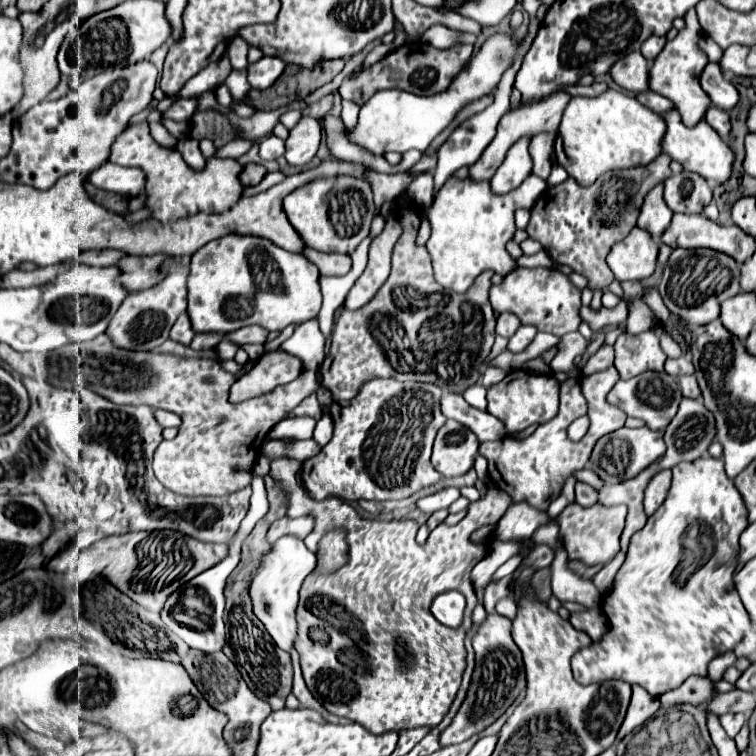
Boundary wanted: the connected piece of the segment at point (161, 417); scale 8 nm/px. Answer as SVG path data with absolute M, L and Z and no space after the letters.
M156 409L154 415L156 415L156 421L158 421L162 427L178 427L178 425L180 425L180 417L178 417L176 413Z

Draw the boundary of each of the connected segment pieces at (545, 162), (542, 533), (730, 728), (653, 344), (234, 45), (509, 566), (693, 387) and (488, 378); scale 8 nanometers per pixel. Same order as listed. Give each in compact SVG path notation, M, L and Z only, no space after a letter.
M540 133L536 137L532 137L530 141L530 155L532 155L532 161L534 161L534 167L532 167L532 173L542 177L542 179L548 179L550 175L550 167L552 167L552 161L550 161L550 155L552 155L552 147L554 147L554 133Z
M546 523L546 525L538 527L538 531L534 531L534 535L530 539L536 545L538 543L556 543L556 535L558 535L558 525L556 523Z
M728 713L728 715L720 717L720 723L722 723L724 731L728 733L728 737L736 737L736 733L746 723L746 715L742 715L742 713Z
M652 331L640 335L626 333L614 343L614 349L614 367L622 379L632 379L644 371L664 371L666 355L660 347L660 339L656 339Z
M234 37L230 41L230 47L228 47L228 55L230 55L230 63L232 63L232 69L244 69L248 59L248 45L244 43L244 39L238 39Z
M515 555L511 557L507 562L498 568L496 573L493 575L494 581L498 581L503 577L512 575L519 567L523 557L521 555Z
M694 375L682 377L680 379L680 387L682 387L684 397L690 397L690 399L698 399L700 397L700 389L698 389L698 383L696 383L696 377Z
M488 367L486 371L484 371L484 375L482 375L482 385L488 389L488 387L492 387L494 383L498 383L498 381L502 381L504 379L504 371L502 369L496 369L496 367Z

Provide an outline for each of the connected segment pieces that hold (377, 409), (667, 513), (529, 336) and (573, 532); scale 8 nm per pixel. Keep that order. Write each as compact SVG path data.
M374 379L344 405L332 405L334 437L318 455L302 463L300 479L310 499L340 497L358 499L404 499L442 479L430 463L438 427L446 421L440 411L442 389L432 383Z
M700 457L696 461L690 463L678 463L672 467L674 479L672 479L672 487L670 493L666 497L666 501L660 505L660 509L648 519L646 527L638 533L632 535L628 551L626 551L626 561L622 563L622 567L618 569L614 583L610 587L610 591L602 597L602 611L608 617L608 625L610 629L606 631L606 635L598 641L592 643L588 647L582 647L578 653L574 653L572 657L572 671L574 671L574 679L582 685L590 685L590 683L602 683L608 679L620 679L626 681L630 685L640 685L644 687L650 695L660 697L666 691L672 691L674 687L680 687L688 677L698 675L698 677L706 677L708 675L708 663L718 657L724 655L726 651L734 649L736 643L742 639L744 631L750 627L750 619L746 615L746 609L742 607L742 601L738 597L738 591L734 589L734 571L738 565L738 537L740 533L748 527L748 517L746 517L746 503L740 495L740 491L734 487L732 479L728 479L726 471L724 471L724 463L722 459L714 459L714 457Z
M522 325L522 327L510 337L510 341L508 341L508 351L512 351L512 353L524 351L524 349L530 345L530 341L534 339L536 331L538 331L538 329L532 327L532 325Z
M570 503L560 515L560 535L564 537L564 545L568 551L568 559L580 559L586 565L604 565L620 551L620 533L626 521L626 505L616 507L580 507Z

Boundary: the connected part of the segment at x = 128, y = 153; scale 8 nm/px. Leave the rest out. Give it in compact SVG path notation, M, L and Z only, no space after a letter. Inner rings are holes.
M148 123L132 125L118 135L112 145L110 161L144 171L146 183L140 193L146 197L144 207L150 211L150 219L158 219L162 223L186 219L196 213L220 213L234 207L242 197L242 185L238 183L238 171L242 171L242 165L236 159L220 159L212 155L206 159L206 167L196 171L184 161L180 151L156 143L150 135Z

